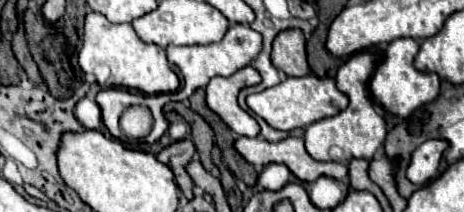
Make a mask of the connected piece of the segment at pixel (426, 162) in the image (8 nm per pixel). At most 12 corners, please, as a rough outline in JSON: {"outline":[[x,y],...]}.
{"outline":[[424,141],[406,177],[416,185],[434,179],[448,141]]}

